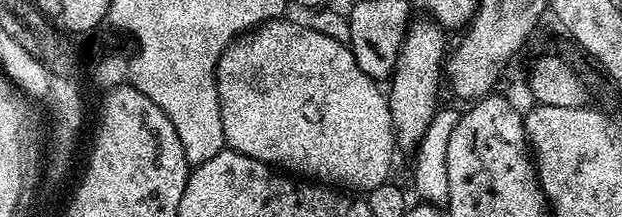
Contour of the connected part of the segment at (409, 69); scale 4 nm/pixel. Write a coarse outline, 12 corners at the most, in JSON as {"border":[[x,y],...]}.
{"border":[[406,29],[388,79],[394,144],[421,143],[440,109],[447,31]]}

